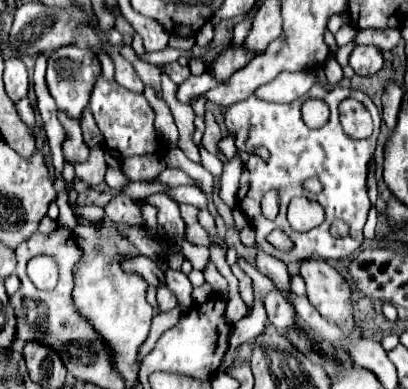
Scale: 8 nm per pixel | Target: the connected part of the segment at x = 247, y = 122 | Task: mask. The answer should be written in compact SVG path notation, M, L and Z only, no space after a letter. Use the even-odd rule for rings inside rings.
M313 86L305 96L293 100L291 104L271 104L271 102L263 102L255 96L249 96L247 100L237 102L227 110L225 124L227 124L229 132L237 134L237 138L235 138L237 150L251 154L249 160L245 162L245 168L241 174L237 202L243 208L245 216L249 218L251 226L255 228L257 246L261 250L265 250L267 254L271 254L283 262L297 262L297 260L315 258L315 256L323 258L323 260L339 260L339 258L351 256L355 252L355 250L347 250L351 246L351 234L357 234L357 248L363 244L363 226L367 220L369 206L371 206L369 194L367 194L367 162L375 150L375 142L377 142L377 134L379 134L379 126L381 126L379 110L367 94L363 94L361 90L353 90L349 86L333 86L333 88ZM309 98L319 98L319 100L327 102L327 106L331 108L329 122L323 128L311 130L301 120L301 106ZM345 98L361 100L365 104L365 108L369 108L369 112L373 116L373 124L375 124L373 136L369 136L365 140L355 140L343 132L341 122L339 122L339 114L337 114L337 106ZM259 146L269 150L269 154L271 154L269 160L263 160L261 156L257 156L253 152L253 148L259 148ZM307 178L319 178L323 192L311 194L309 190L305 190L303 184ZM269 190L279 192L279 216L277 216L277 220L267 220L261 212L261 198ZM295 196L307 196L311 200L317 200L325 210L325 222L309 232L297 234L287 222L287 206L289 206L291 198L295 198ZM335 220L347 222L347 226L349 226L347 236L343 236L343 238L331 236L329 228ZM273 230L283 230L291 238L293 248L291 250L277 250L275 246L271 246L267 242L267 236Z

